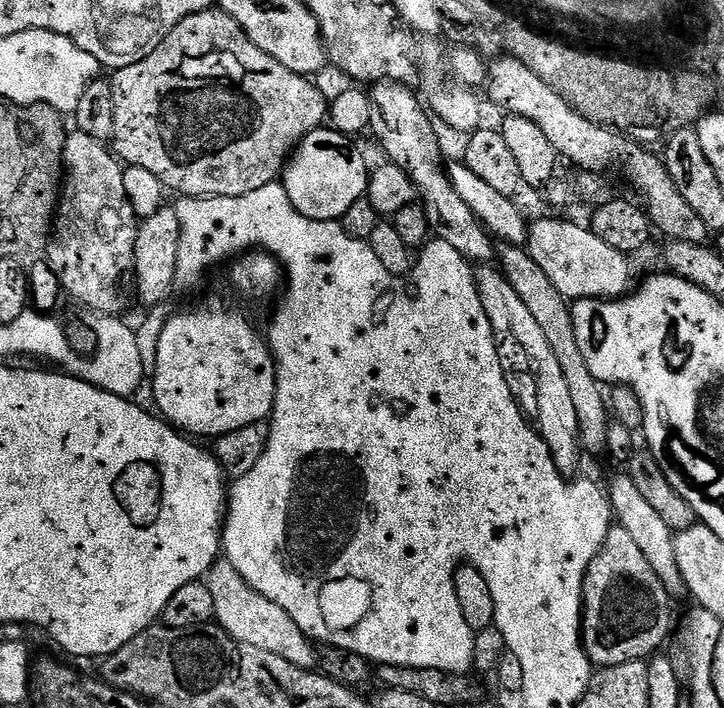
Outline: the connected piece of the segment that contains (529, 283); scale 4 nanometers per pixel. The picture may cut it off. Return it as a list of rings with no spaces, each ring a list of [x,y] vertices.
[[[501,243],[498,248],[498,267],[504,277],[514,286],[518,298],[530,309],[530,314],[538,322],[546,342],[550,342],[550,351],[566,378],[566,386],[570,390],[570,402],[574,402],[574,410],[578,413],[579,445],[585,453],[592,456],[604,456],[608,446],[608,425],[610,409],[606,403],[606,392],[600,381],[590,374],[590,366],[586,366],[586,358],[582,358],[582,349],[578,347],[578,337],[574,334],[574,318],[572,304],[554,287],[554,282],[542,274],[542,266],[530,258],[527,247],[518,244]]]

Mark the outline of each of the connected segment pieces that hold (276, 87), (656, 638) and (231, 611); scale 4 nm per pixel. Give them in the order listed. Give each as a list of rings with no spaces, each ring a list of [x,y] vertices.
[[[209,10],[199,12],[193,16],[188,16],[142,62],[134,62],[134,66],[115,69],[111,77],[112,97],[114,98],[114,134],[110,138],[110,148],[113,153],[125,165],[142,166],[142,170],[150,170],[150,174],[156,175],[163,182],[165,189],[169,193],[180,192],[181,197],[186,196],[225,196],[226,198],[238,198],[242,194],[250,194],[250,190],[259,190],[261,186],[275,184],[281,179],[284,165],[289,156],[296,151],[296,145],[302,143],[315,128],[321,127],[325,123],[330,112],[330,100],[323,96],[318,89],[312,85],[313,81],[307,76],[299,76],[294,70],[286,70],[282,62],[270,58],[266,50],[258,50],[254,42],[230,18],[230,14],[219,10]]]
[[[613,526],[584,579],[584,653],[597,669],[622,662],[647,661],[663,649],[660,647],[672,628],[672,604],[673,597],[658,582],[658,574],[654,574],[634,538],[624,528]]]
[[[217,559],[207,574],[206,583],[214,598],[215,623],[234,639],[246,642],[246,646],[258,646],[258,650],[270,650],[270,654],[278,654],[278,658],[286,658],[286,662],[299,668],[312,670],[317,667],[317,649],[313,641],[304,635],[298,622],[294,622],[294,618],[290,618],[282,606],[270,602],[258,594],[258,590],[251,588],[229,560]]]

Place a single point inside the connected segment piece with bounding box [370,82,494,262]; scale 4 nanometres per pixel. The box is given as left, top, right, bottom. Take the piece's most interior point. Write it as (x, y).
(399, 121)

